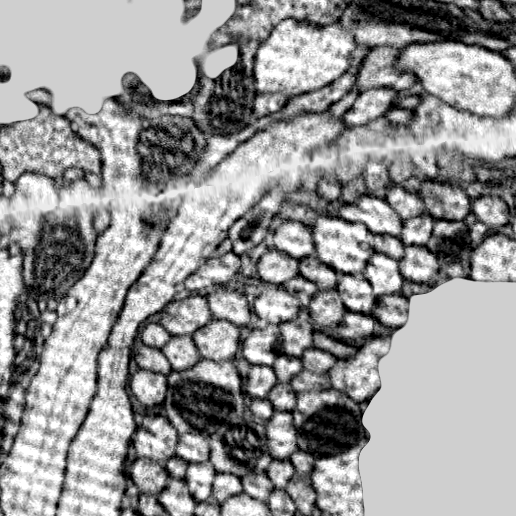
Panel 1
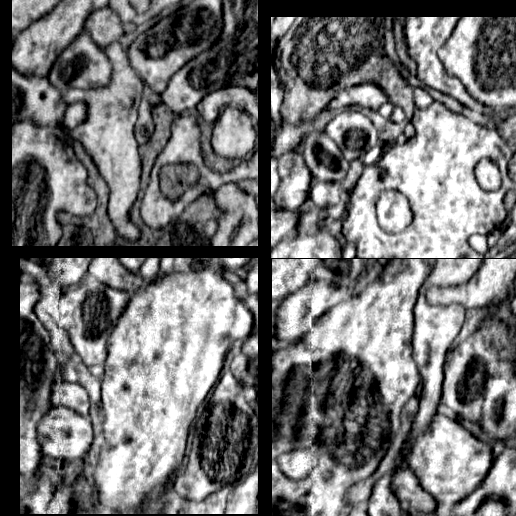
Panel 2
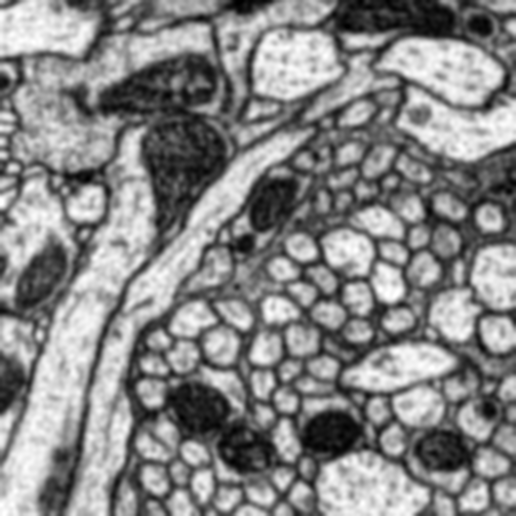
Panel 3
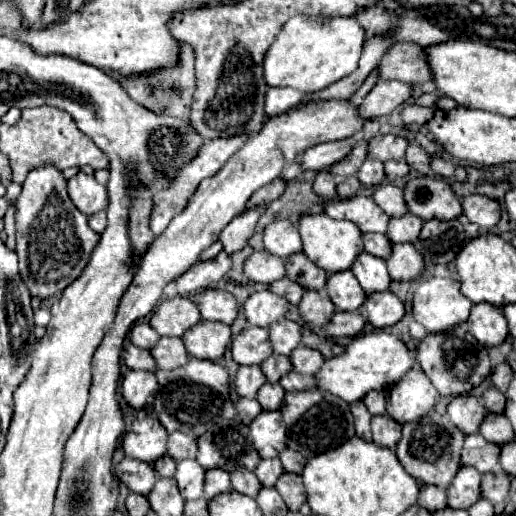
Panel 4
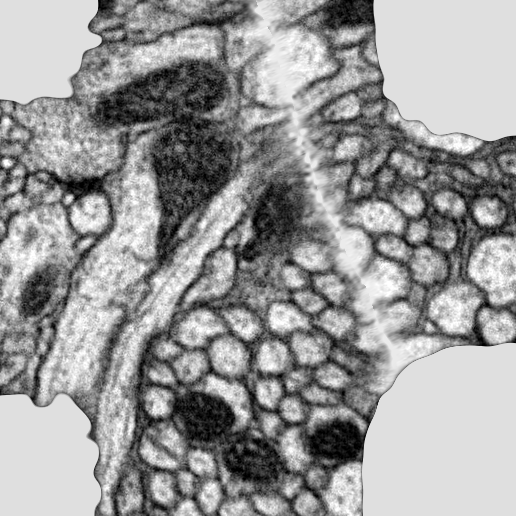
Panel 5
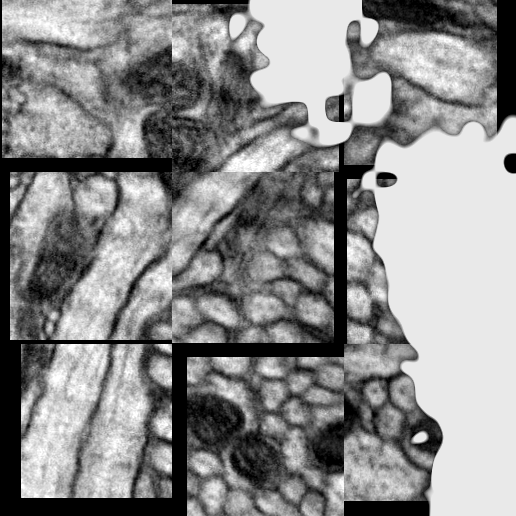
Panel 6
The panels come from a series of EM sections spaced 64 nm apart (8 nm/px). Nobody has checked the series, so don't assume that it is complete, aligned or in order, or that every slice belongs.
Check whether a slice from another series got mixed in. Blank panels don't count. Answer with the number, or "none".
2

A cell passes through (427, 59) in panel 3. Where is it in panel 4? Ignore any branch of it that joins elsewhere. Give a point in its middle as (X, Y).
(474, 75)

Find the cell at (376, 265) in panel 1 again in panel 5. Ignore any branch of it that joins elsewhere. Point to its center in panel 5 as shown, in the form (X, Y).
(390, 282)

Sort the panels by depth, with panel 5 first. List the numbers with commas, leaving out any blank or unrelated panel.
5, 3, 6, 1, 4

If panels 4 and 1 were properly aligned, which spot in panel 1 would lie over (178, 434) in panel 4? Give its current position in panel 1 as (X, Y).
(185, 433)

